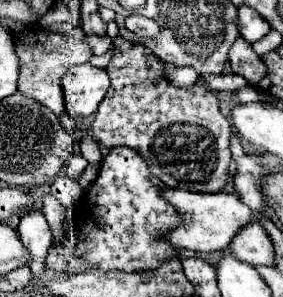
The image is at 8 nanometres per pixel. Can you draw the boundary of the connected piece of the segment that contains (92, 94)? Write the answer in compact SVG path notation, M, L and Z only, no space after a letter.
M90 63L74 65L64 79L66 111L73 119L94 115L108 87L110 87L110 81L104 69L98 69Z

